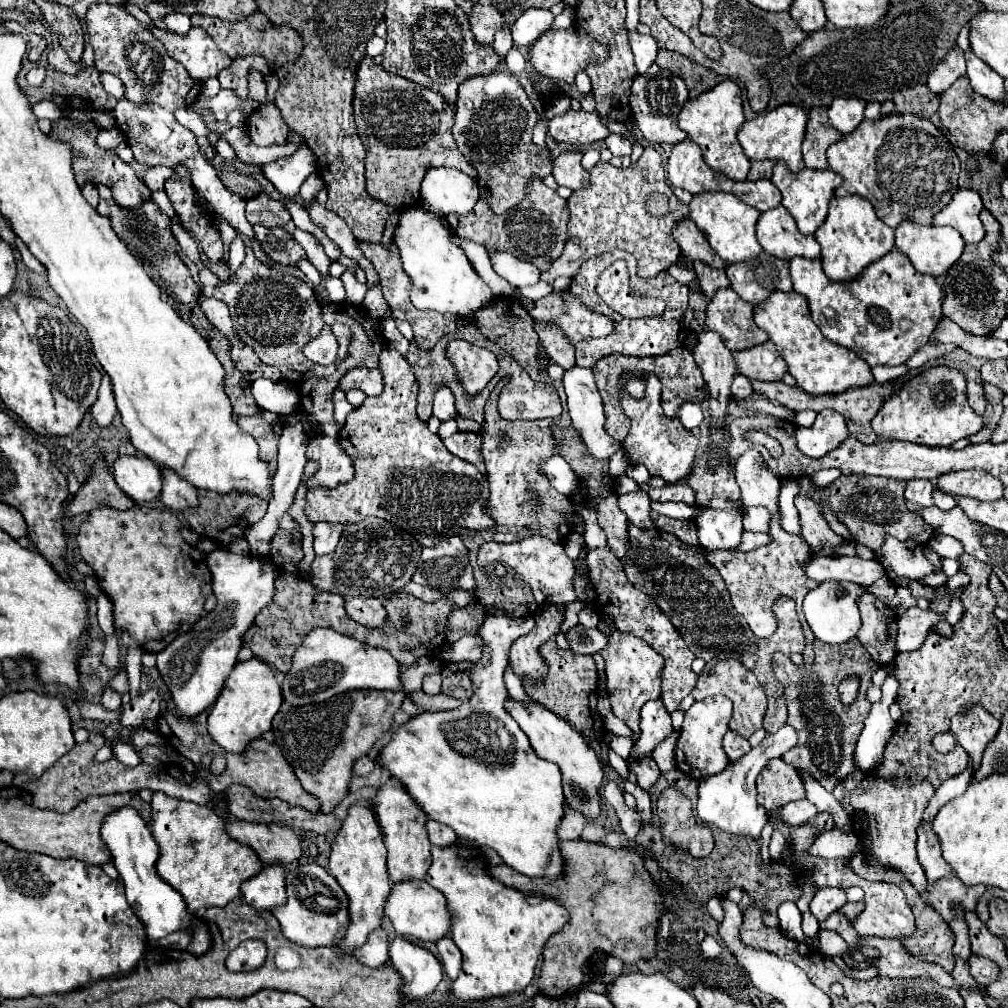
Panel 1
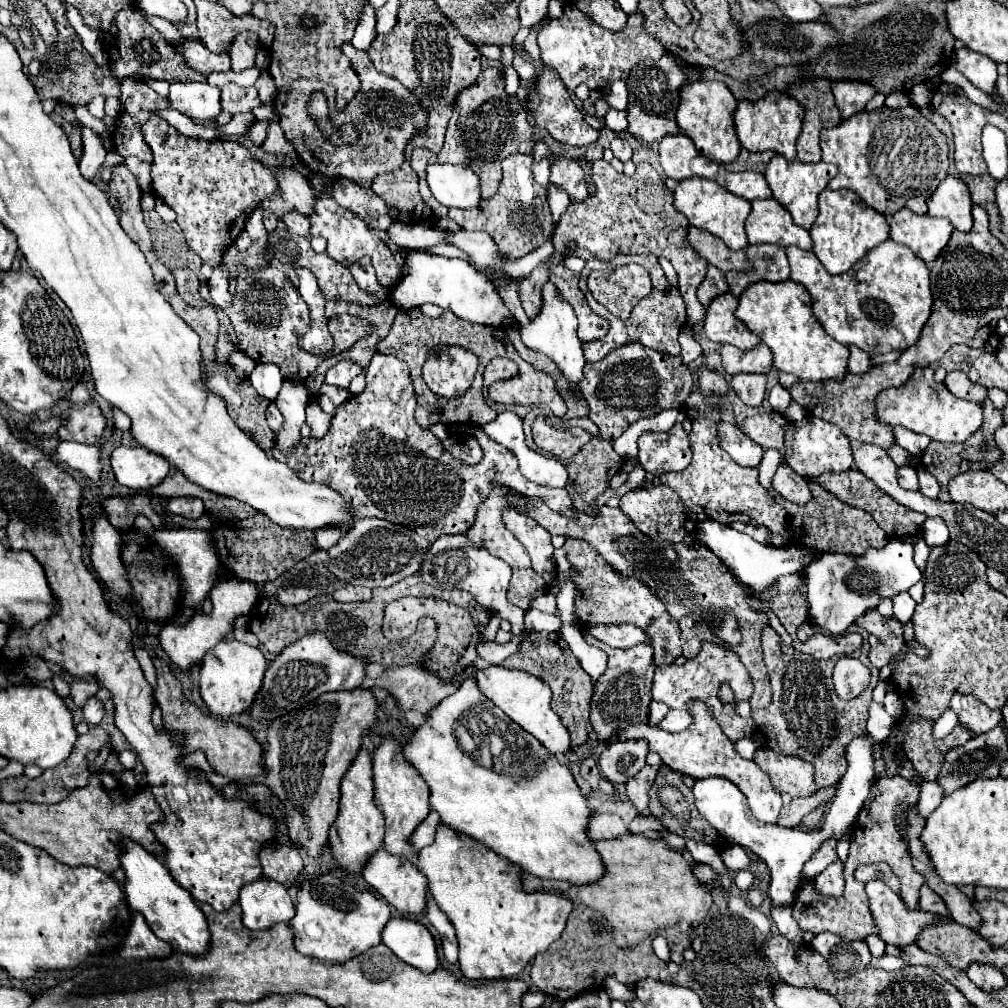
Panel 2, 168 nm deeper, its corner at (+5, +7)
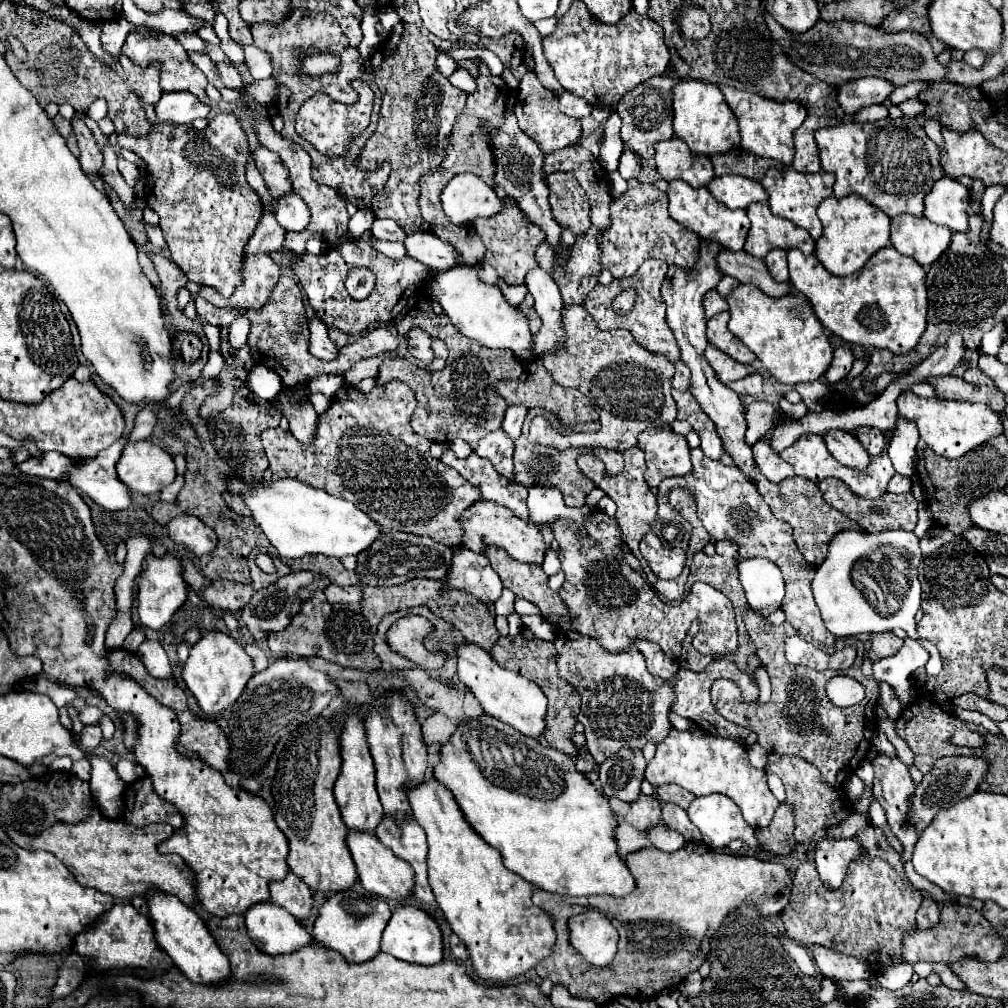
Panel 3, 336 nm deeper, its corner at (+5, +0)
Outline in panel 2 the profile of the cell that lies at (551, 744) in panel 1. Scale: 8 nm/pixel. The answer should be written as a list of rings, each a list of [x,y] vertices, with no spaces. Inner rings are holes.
[[[486,666],[478,668],[474,674],[480,692],[494,702],[506,716],[510,716],[518,726],[522,726],[526,732],[530,732],[534,738],[538,738],[550,752],[554,754],[566,754],[570,752],[570,734],[560,722],[560,718],[550,708],[550,688],[536,676],[524,672],[524,670],[510,670],[504,666]]]

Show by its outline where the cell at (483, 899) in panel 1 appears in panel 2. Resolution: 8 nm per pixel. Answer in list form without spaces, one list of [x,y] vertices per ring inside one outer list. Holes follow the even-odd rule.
[[[442,822],[436,830],[434,844],[418,852],[416,866],[428,878],[428,890],[432,892],[436,904],[446,912],[446,916],[456,928],[456,936],[460,942],[460,970],[470,980],[482,980],[482,978],[498,980],[498,978],[512,978],[520,974],[536,954],[548,950],[548,946],[560,938],[566,920],[572,912],[572,902],[564,896],[556,896],[548,892],[540,892],[540,894],[524,892],[520,866],[508,862],[506,858],[500,858],[484,844],[444,826]]]

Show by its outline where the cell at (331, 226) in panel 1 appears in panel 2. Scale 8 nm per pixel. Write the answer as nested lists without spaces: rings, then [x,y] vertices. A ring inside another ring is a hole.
[[[272,166],[272,174],[276,174],[276,182],[280,184],[280,192],[276,196],[260,202],[262,210],[272,210],[278,218],[282,218],[290,210],[300,210],[302,214],[312,214],[314,208],[314,190],[308,180],[296,168],[280,168]]]

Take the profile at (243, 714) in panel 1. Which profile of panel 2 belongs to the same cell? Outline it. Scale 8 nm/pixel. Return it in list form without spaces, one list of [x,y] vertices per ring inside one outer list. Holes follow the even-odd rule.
[[[226,638],[224,642],[218,642],[212,650],[208,650],[208,656],[204,656],[202,660],[200,668],[202,700],[206,702],[208,710],[216,716],[240,714],[248,710],[248,706],[254,702],[254,696],[262,686],[264,670],[266,670],[266,658],[258,648],[252,648],[234,638]]]

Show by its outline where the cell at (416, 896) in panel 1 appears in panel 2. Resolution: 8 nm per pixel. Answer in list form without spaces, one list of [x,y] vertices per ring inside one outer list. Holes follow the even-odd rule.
[[[384,848],[376,850],[368,862],[364,864],[362,878],[388,902],[392,904],[402,916],[420,916],[426,908],[426,892],[428,892],[428,882],[426,876],[420,874],[420,870],[406,858],[388,854]]]

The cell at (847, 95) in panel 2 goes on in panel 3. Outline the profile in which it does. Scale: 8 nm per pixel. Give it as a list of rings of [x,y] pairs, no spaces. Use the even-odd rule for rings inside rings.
[[[876,77],[846,81],[838,91],[838,103],[846,115],[854,115],[868,105],[882,103],[892,93],[892,89],[894,85],[890,81],[882,81]]]

